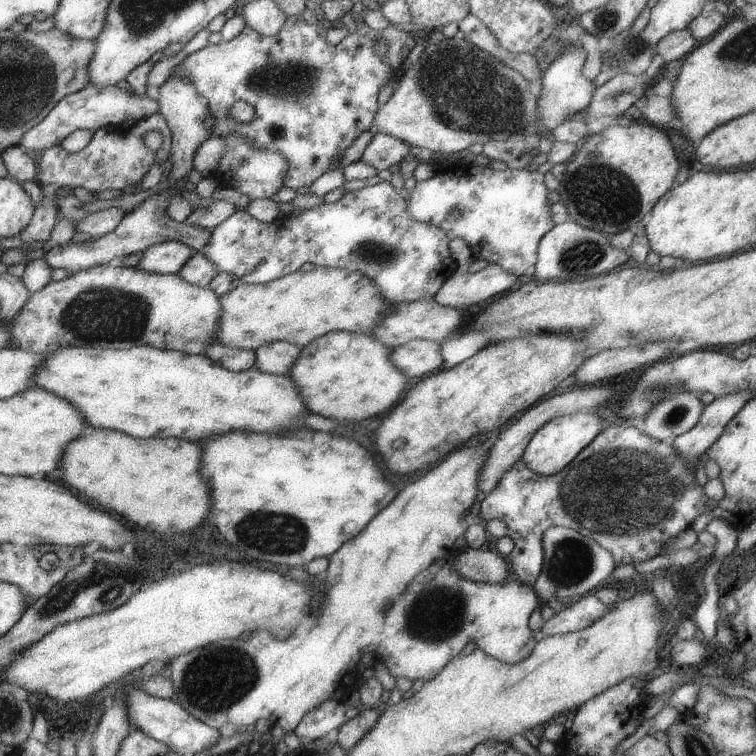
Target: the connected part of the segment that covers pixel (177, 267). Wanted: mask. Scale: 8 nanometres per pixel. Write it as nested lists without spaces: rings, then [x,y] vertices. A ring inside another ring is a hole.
[[[164,241],[143,251],[135,267],[156,274],[178,274],[195,253],[193,248],[182,242]]]

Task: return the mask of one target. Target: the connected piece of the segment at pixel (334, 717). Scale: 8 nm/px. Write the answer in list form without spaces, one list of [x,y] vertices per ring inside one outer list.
[[[326,700],[310,710],[294,728],[294,732],[299,737],[308,736],[311,740],[322,738],[330,730],[339,729],[346,722],[344,714],[347,709],[343,700]]]

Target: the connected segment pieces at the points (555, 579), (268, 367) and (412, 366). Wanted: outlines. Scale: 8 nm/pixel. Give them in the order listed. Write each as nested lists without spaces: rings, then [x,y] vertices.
[[[550,526],[542,536],[543,567],[540,576],[533,584],[537,596],[546,603],[552,596],[564,600],[572,596],[580,596],[598,588],[617,564],[608,550],[602,548],[596,540],[582,536],[577,530],[564,526]]]
[[[274,341],[254,350],[254,369],[264,374],[288,375],[292,364],[301,356],[301,348],[288,341]]]
[[[410,340],[406,344],[394,347],[390,362],[403,372],[406,378],[418,378],[430,375],[442,369],[442,345],[431,340]]]

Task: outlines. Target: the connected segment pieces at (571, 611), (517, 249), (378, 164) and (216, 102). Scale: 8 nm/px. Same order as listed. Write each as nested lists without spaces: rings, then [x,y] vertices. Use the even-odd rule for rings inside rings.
[[[588,594],[572,606],[555,613],[550,620],[546,620],[541,631],[548,636],[577,632],[600,620],[610,609],[611,606],[603,604],[596,595]]]
[[[480,160],[477,163],[462,162],[447,165],[430,179],[416,182],[414,188],[410,190],[407,204],[412,218],[442,228],[450,241],[454,238],[465,240],[475,259],[498,264],[506,272],[520,276],[524,274],[526,268],[536,264],[540,240],[555,227],[551,213],[553,204],[548,199],[549,193],[546,175],[537,171],[536,167],[497,171],[485,165],[484,160]]]
[[[378,132],[364,149],[361,160],[378,171],[389,170],[391,166],[398,165],[408,156],[411,149],[409,144],[395,136]]]
[[[300,16],[287,17],[284,26],[273,35],[262,36],[252,28],[244,30],[236,38],[207,45],[190,54],[174,68],[171,76],[188,76],[194,88],[209,104],[213,116],[213,132],[219,137],[238,134],[248,144],[280,152],[288,160],[288,172],[284,184],[296,192],[308,188],[317,178],[330,172],[330,165],[341,162],[344,152],[361,132],[369,130],[378,112],[378,94],[393,80],[397,70],[416,44],[415,33],[398,30],[392,25],[382,30],[374,30],[366,23],[356,22],[356,30],[349,32],[339,44],[331,45],[318,33],[316,25],[310,25]],[[378,42],[388,46],[386,56],[380,57],[374,47]],[[238,100],[244,100],[254,107],[256,115],[252,123],[241,123],[230,118],[230,108]]]

